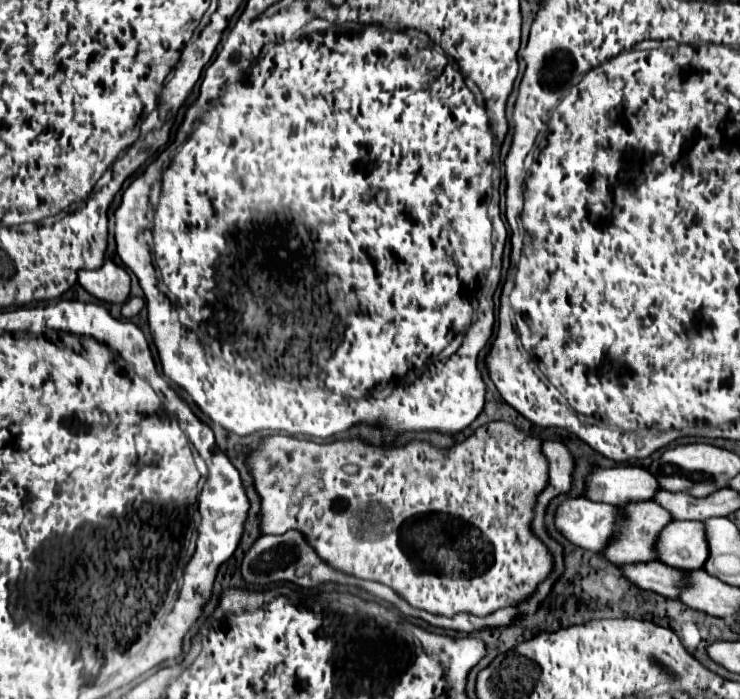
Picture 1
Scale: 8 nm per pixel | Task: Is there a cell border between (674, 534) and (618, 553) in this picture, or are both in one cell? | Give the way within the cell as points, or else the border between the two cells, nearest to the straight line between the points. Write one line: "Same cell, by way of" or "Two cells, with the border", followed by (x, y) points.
Two cells, with the border (659, 561), (657, 547), (658, 540), (660, 539), (660, 532), (662, 532), (664, 528), (667, 528), (668, 524), (671, 524), (675, 519)

